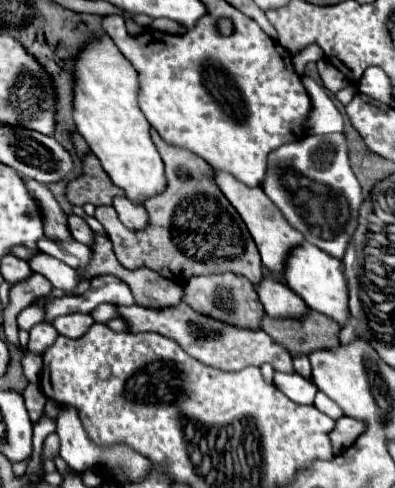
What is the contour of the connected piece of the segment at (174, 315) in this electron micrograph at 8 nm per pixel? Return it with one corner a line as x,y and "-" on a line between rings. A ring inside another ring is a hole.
181,302
177,308
165,308
165,310
147,310
143,306
121,306
121,318
129,324
131,332
161,332
163,336
169,336
181,344
181,348
191,354
193,358
215,366
219,370
241,370
245,366
261,366
269,362
273,368
281,372
293,372
293,362
289,352
273,342
263,330
241,330
229,324
223,324
219,320
207,318
203,314
197,314
193,308
189,308
185,302

